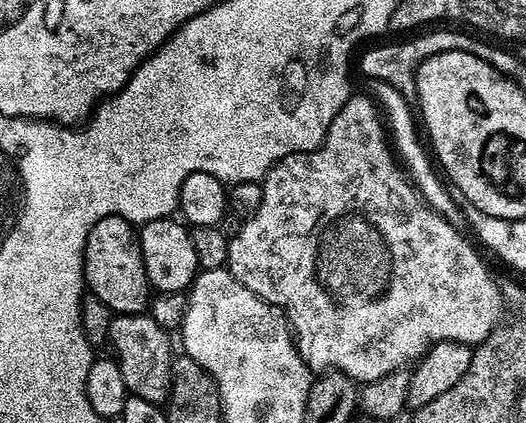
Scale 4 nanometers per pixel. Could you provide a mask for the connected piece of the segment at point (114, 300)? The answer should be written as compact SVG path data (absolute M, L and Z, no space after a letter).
M108 215L87 233L85 283L91 294L118 315L139 315L148 308L151 288L141 256L141 240L134 224L118 215Z

